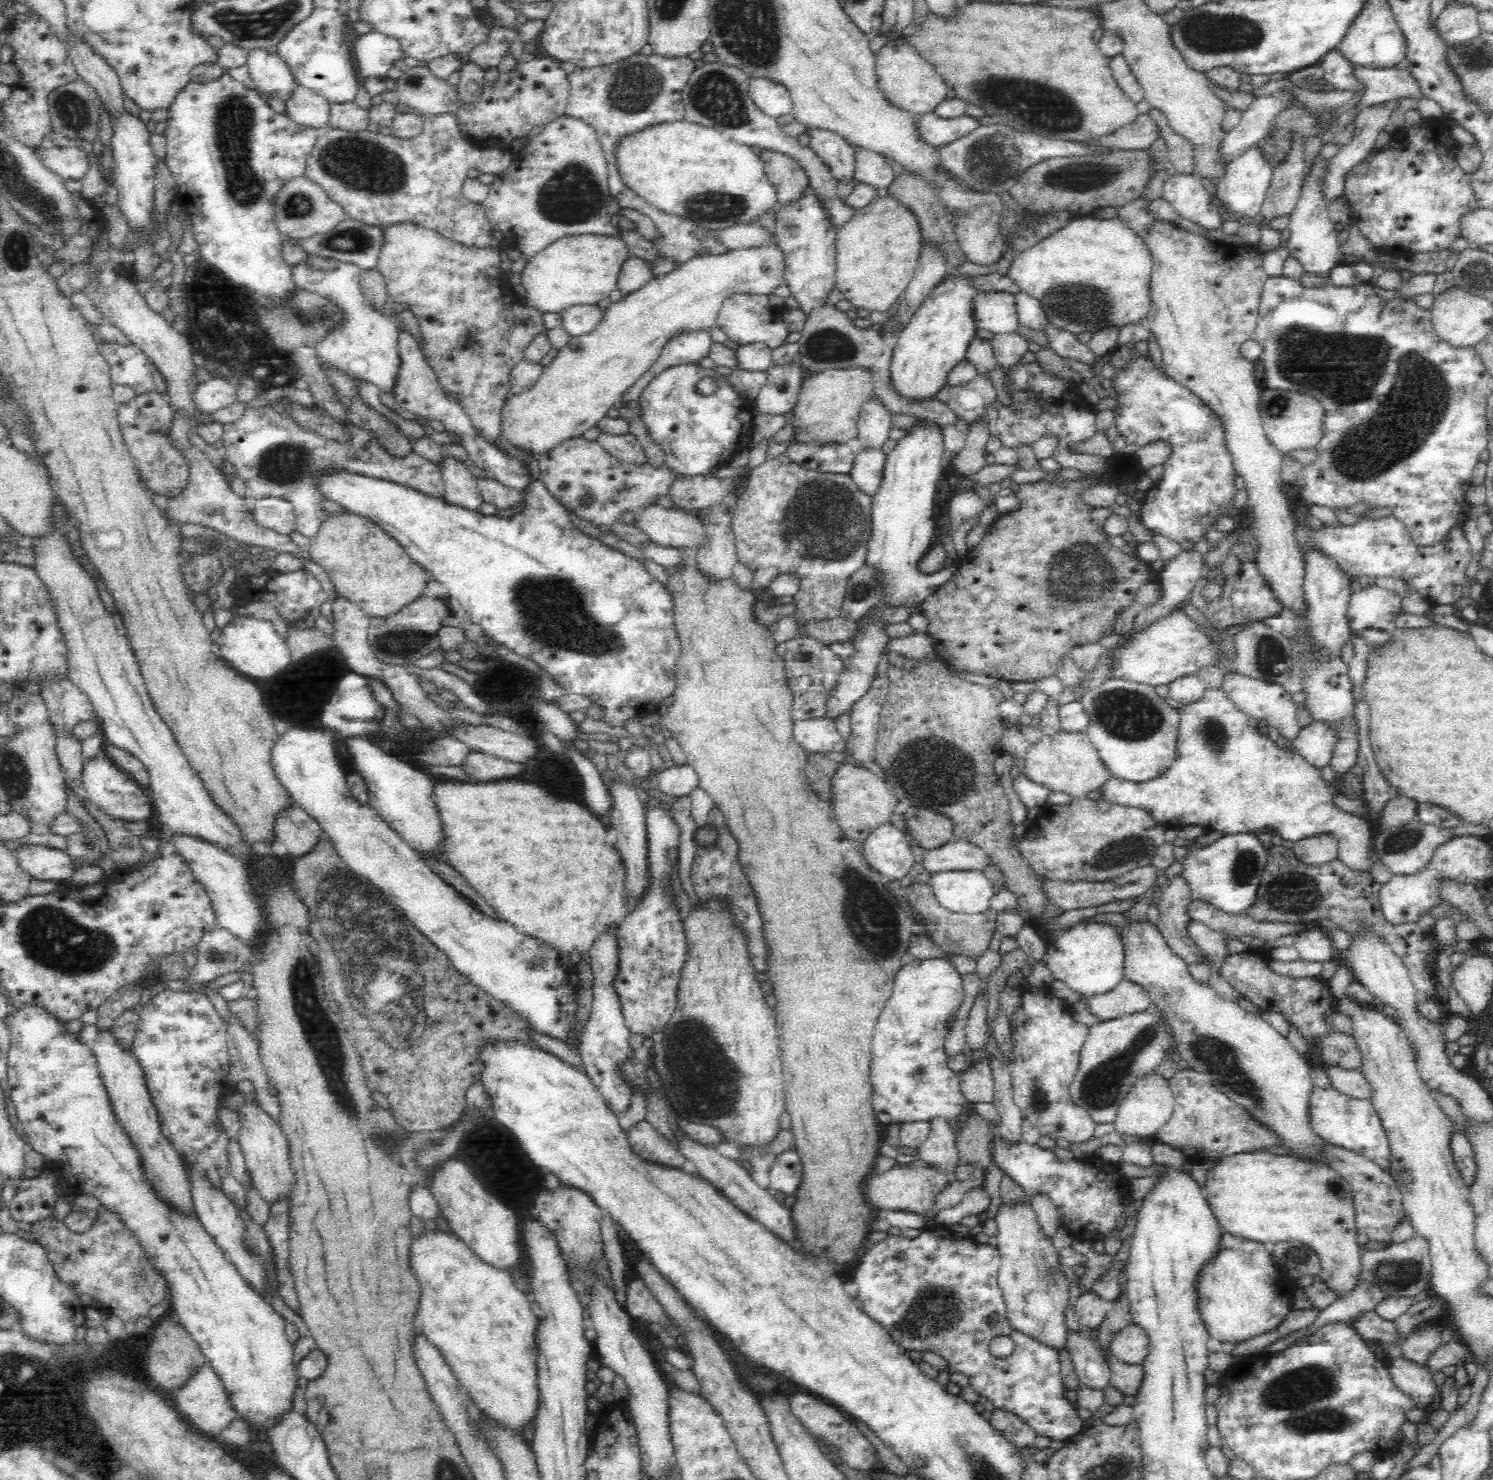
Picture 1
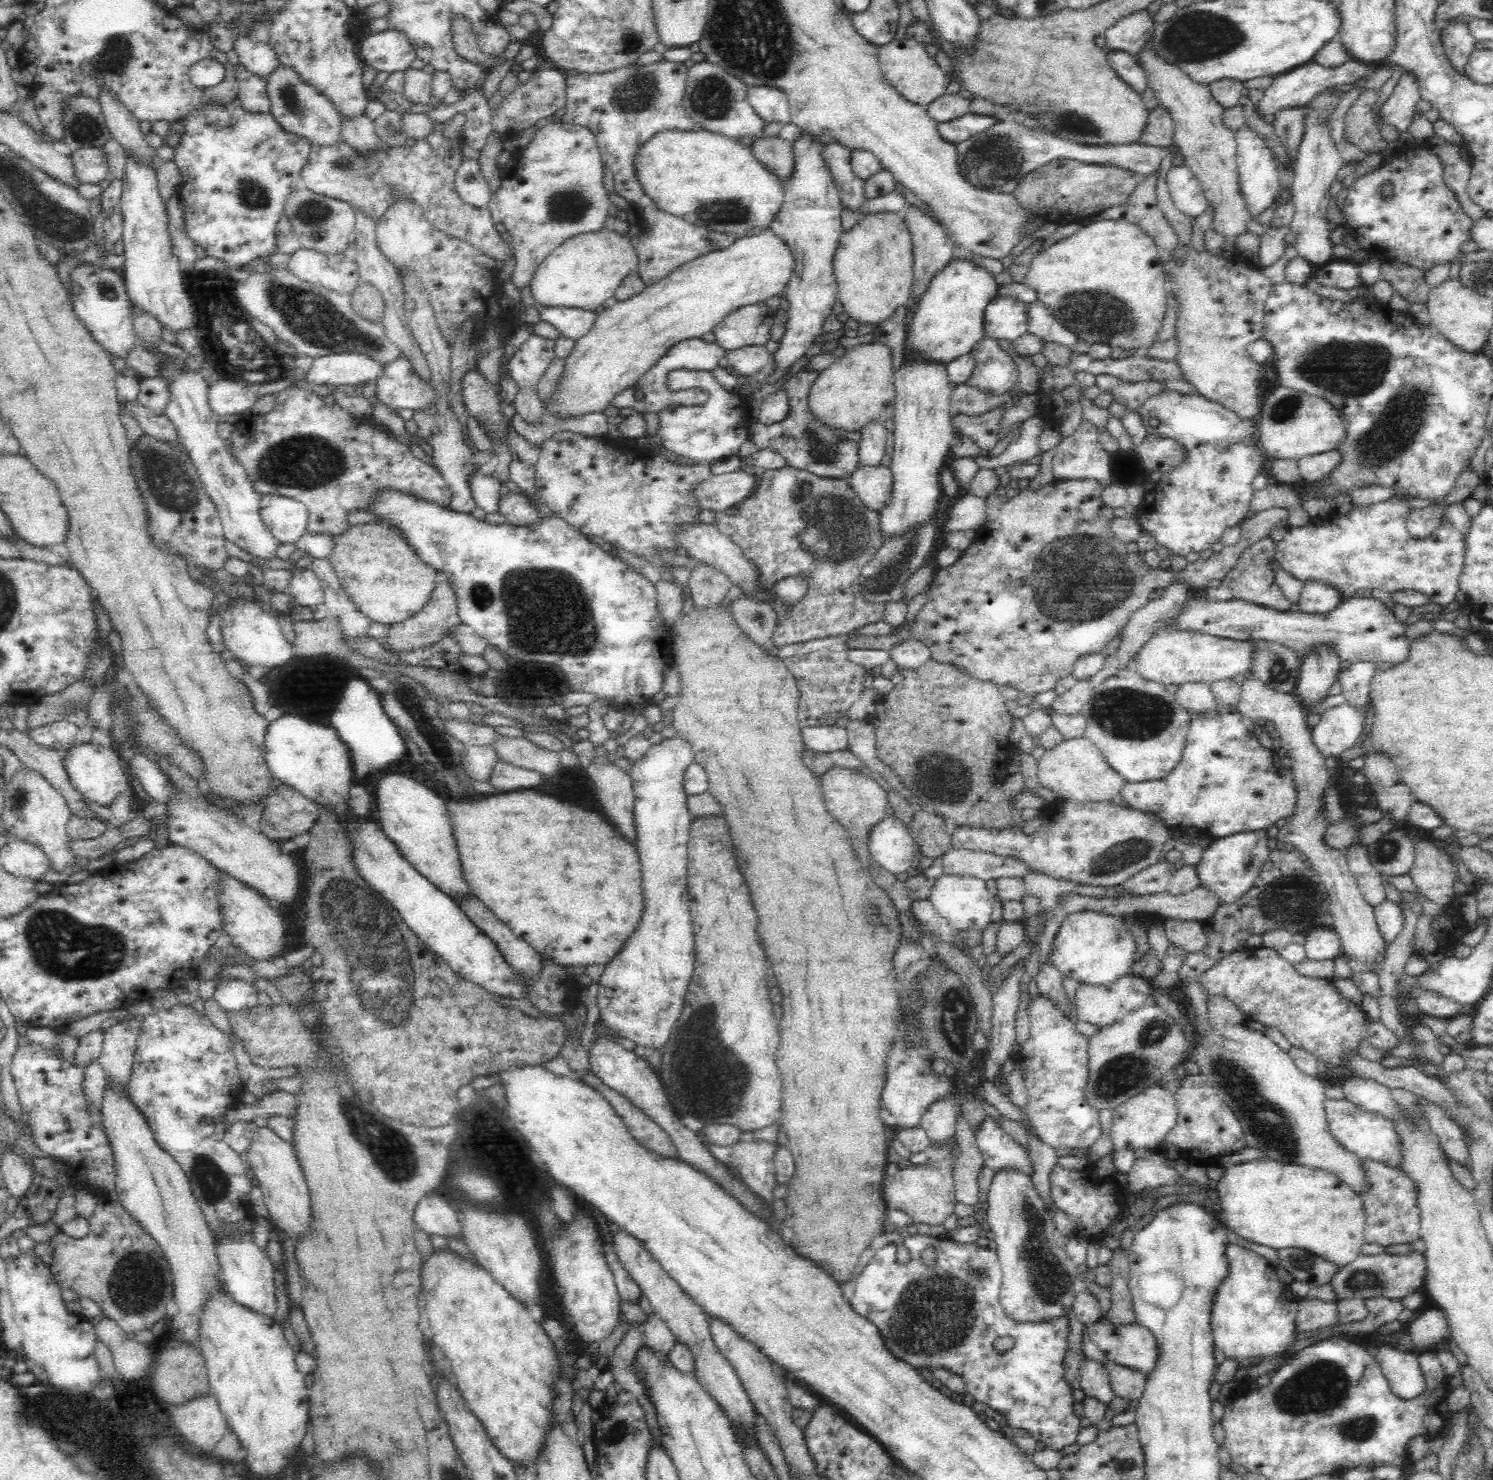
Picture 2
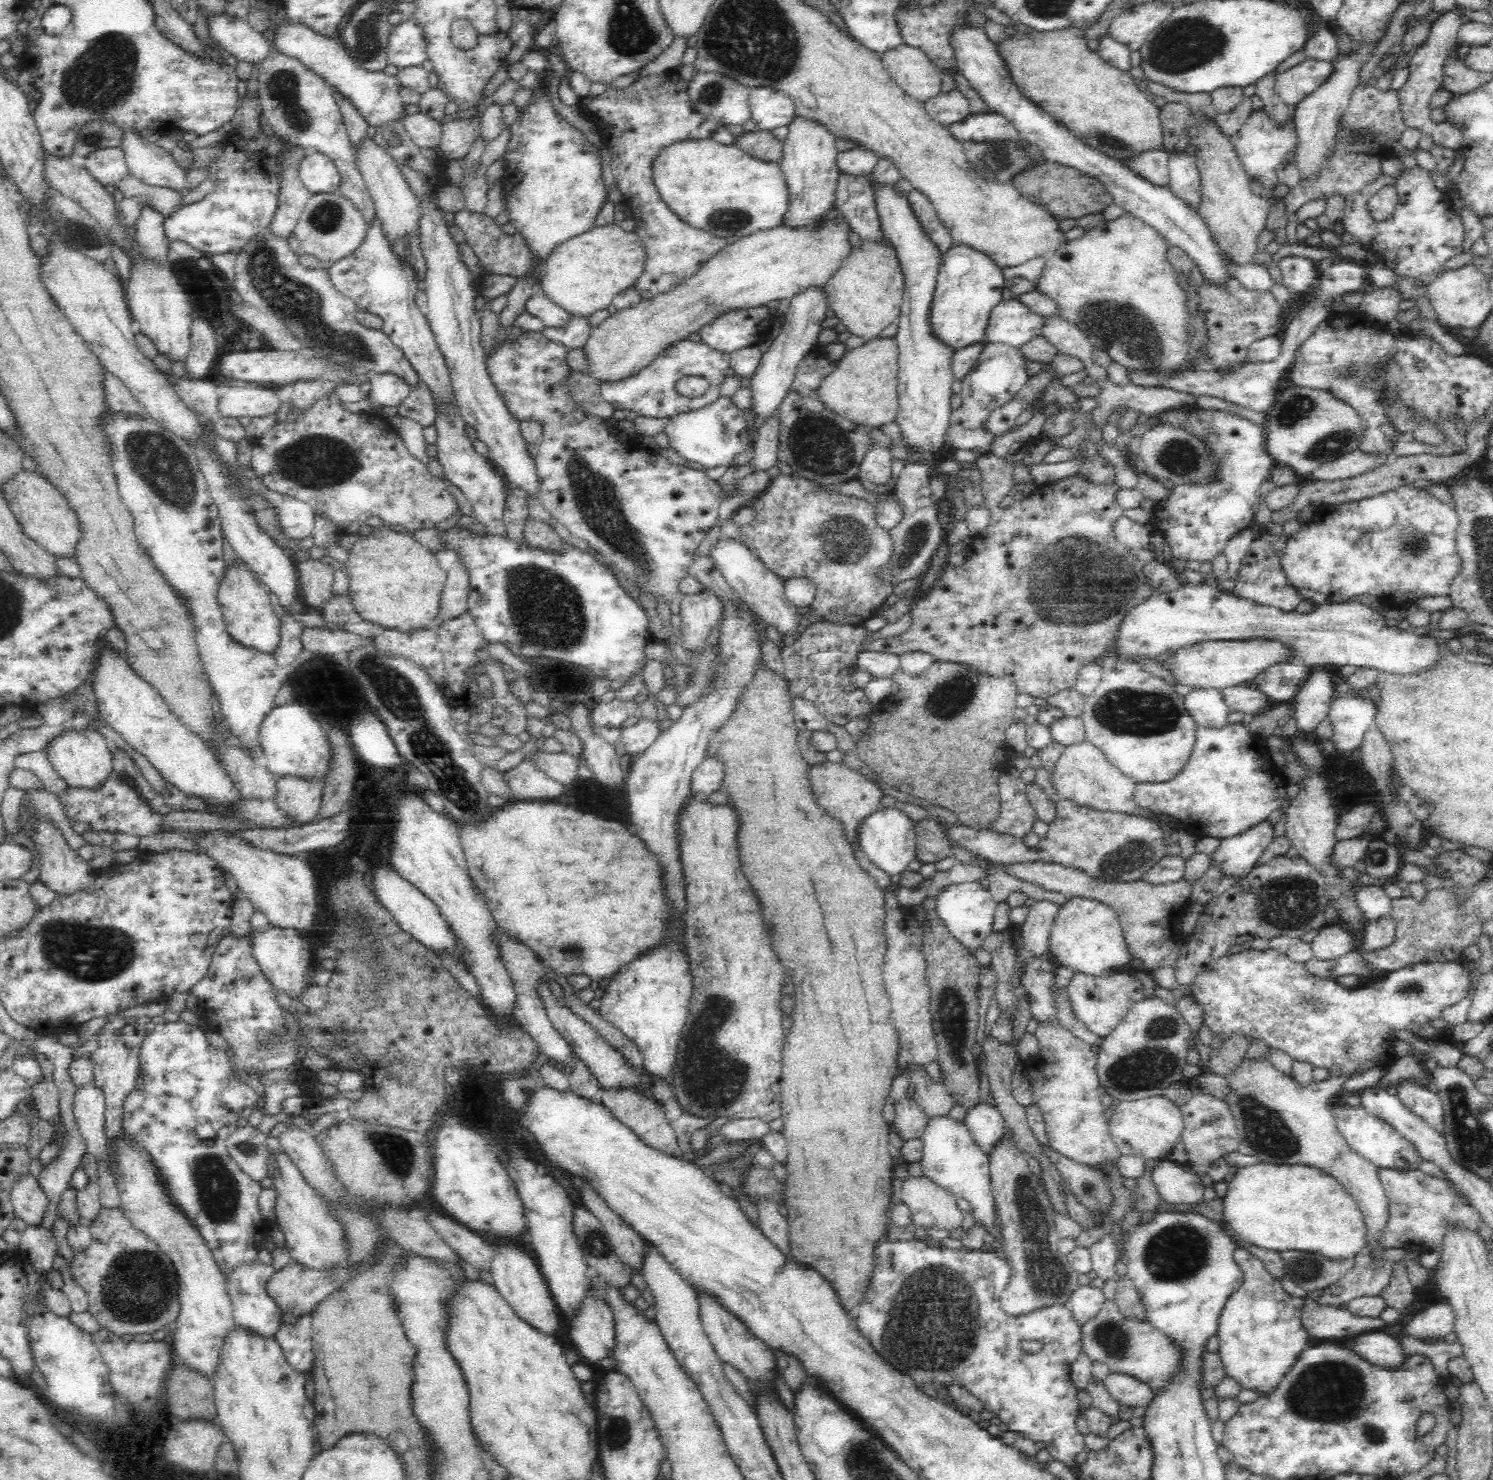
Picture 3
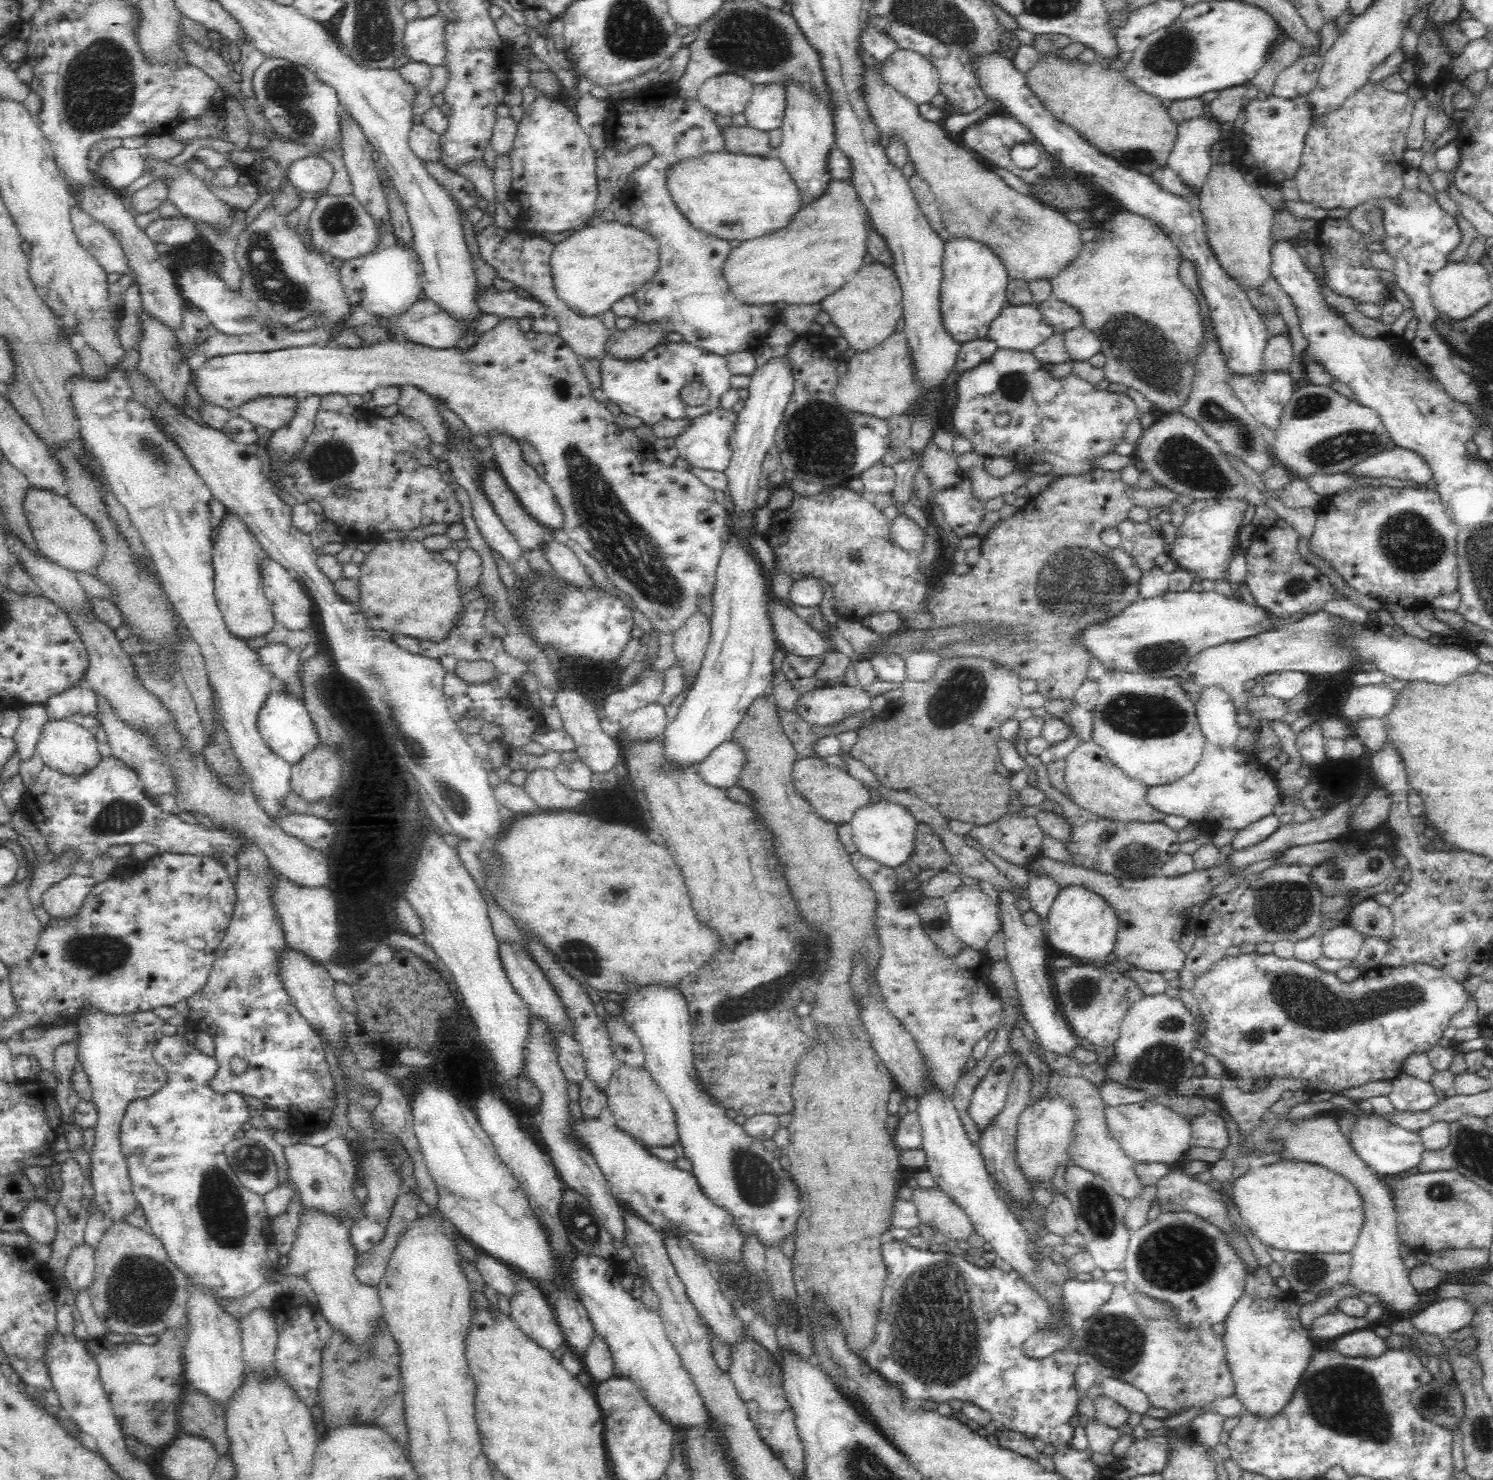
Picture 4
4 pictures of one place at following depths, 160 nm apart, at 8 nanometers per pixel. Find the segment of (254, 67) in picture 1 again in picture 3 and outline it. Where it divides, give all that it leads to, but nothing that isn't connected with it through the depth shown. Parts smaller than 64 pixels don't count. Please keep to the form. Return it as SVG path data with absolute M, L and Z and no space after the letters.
M204 11L202 15L208 22L211 38L238 61L258 68L270 54L272 44L263 34L252 30L246 18L234 18L227 12L216 18L209 18Z

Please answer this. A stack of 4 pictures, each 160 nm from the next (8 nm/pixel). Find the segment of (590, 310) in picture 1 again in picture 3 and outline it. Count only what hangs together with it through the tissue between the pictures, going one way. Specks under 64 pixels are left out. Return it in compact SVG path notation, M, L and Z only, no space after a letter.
M538 292L526 302L525 314L537 316L545 327L554 328L566 328L575 316Z

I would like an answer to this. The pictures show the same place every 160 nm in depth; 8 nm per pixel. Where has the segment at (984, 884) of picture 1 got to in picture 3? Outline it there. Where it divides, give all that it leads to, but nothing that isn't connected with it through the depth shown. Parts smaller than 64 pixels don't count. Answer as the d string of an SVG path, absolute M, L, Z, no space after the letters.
M979 881L948 883L935 894L935 914L958 943L966 949L977 949L975 960L980 966L991 963L991 954L982 950L982 942L992 933L996 908L997 904L991 897L991 892L983 888Z

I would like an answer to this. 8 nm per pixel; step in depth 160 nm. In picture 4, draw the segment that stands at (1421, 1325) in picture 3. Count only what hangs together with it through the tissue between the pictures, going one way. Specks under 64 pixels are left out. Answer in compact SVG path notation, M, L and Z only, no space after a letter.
M1446 1297L1430 1304L1419 1314L1409 1317L1409 1322L1417 1332L1440 1338L1465 1328L1472 1315L1472 1303L1462 1298Z

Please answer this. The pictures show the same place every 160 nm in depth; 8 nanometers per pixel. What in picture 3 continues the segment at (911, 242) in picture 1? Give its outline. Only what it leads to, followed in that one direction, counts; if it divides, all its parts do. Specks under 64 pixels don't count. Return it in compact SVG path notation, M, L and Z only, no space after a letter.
M883 234L881 239L862 239L860 246L850 247L850 254L828 277L824 289L830 295L828 306L851 334L864 340L877 338L880 332L898 320L901 313L904 273L899 255Z

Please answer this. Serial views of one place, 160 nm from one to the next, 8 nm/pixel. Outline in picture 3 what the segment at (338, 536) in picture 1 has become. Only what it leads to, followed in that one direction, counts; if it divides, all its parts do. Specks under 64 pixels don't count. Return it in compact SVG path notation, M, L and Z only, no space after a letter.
M389 526L377 527L372 530L372 532L368 532L368 534L361 535L354 544L352 544L352 548L348 551L348 560L343 562L344 572L346 572L346 576L348 576L348 584L350 588L348 588L347 593L349 599L352 601L353 607L355 608L355 612L358 612L360 616L374 624L377 624L385 629L396 629L400 631L411 631L423 628L423 626L431 621L438 612L439 609L439 597L440 592L442 592L442 588L444 588L444 584L446 582L447 571L442 569L437 563L435 553L430 550L430 548L421 545L416 542L408 532L403 531L402 529L390 528Z

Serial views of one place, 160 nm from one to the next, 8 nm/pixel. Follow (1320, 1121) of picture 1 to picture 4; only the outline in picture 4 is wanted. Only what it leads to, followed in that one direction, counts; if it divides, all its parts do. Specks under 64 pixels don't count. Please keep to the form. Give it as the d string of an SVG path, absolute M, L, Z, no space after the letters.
M1355 1114L1354 1124L1350 1126L1350 1142L1354 1152L1378 1174L1398 1174L1420 1164L1425 1148L1418 1132L1408 1130L1390 1119L1372 1114Z

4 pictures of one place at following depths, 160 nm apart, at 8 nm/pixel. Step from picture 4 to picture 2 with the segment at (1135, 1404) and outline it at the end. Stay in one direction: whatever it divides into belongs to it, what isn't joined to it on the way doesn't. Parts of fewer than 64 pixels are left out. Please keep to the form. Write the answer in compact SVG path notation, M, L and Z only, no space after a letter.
M1105 1356L1103 1363L1106 1369L1108 1369L1115 1396L1128 1399L1129 1401L1140 1398L1144 1390L1146 1373L1129 1366L1122 1366Z

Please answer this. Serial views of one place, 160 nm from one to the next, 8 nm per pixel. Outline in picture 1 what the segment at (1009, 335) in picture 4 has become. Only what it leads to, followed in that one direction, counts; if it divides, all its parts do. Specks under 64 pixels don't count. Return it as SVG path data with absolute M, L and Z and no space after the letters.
M976 291L971 298L971 317L976 328L992 333L1015 332L1019 324L1010 291Z

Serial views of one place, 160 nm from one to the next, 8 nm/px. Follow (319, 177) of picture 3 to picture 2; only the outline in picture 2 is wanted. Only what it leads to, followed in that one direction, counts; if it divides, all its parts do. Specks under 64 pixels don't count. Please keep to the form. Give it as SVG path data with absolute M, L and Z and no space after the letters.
M452 116L446 122L433 122L424 138L403 145L376 147L365 151L354 149L340 138L329 145L312 145L312 152L301 174L301 184L316 194L324 194L347 202L369 220L380 220L390 206L407 200L421 209L428 224L474 246L501 264L511 254L510 244L494 228L495 223L487 207L476 207L464 202L455 187L456 172L464 162L462 130L466 117Z

